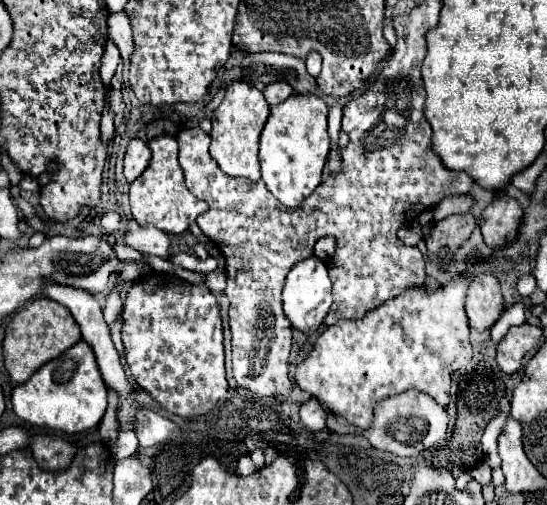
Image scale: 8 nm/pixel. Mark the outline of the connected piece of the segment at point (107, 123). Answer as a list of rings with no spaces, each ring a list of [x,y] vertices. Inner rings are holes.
[[[104,109],[102,111],[102,123],[100,123],[100,137],[102,137],[102,143],[108,145],[114,137],[114,115],[110,109]]]

